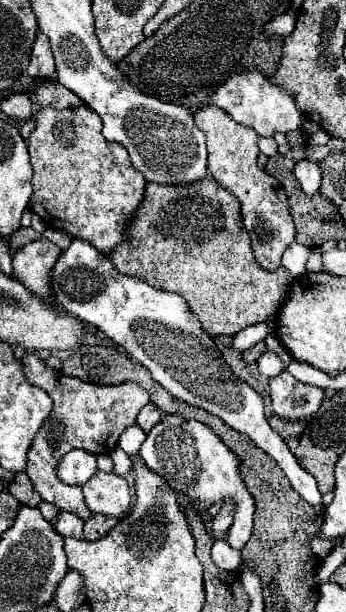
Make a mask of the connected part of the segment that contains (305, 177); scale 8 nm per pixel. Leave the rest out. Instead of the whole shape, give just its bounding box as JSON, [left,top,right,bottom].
[294,160,322,196]

